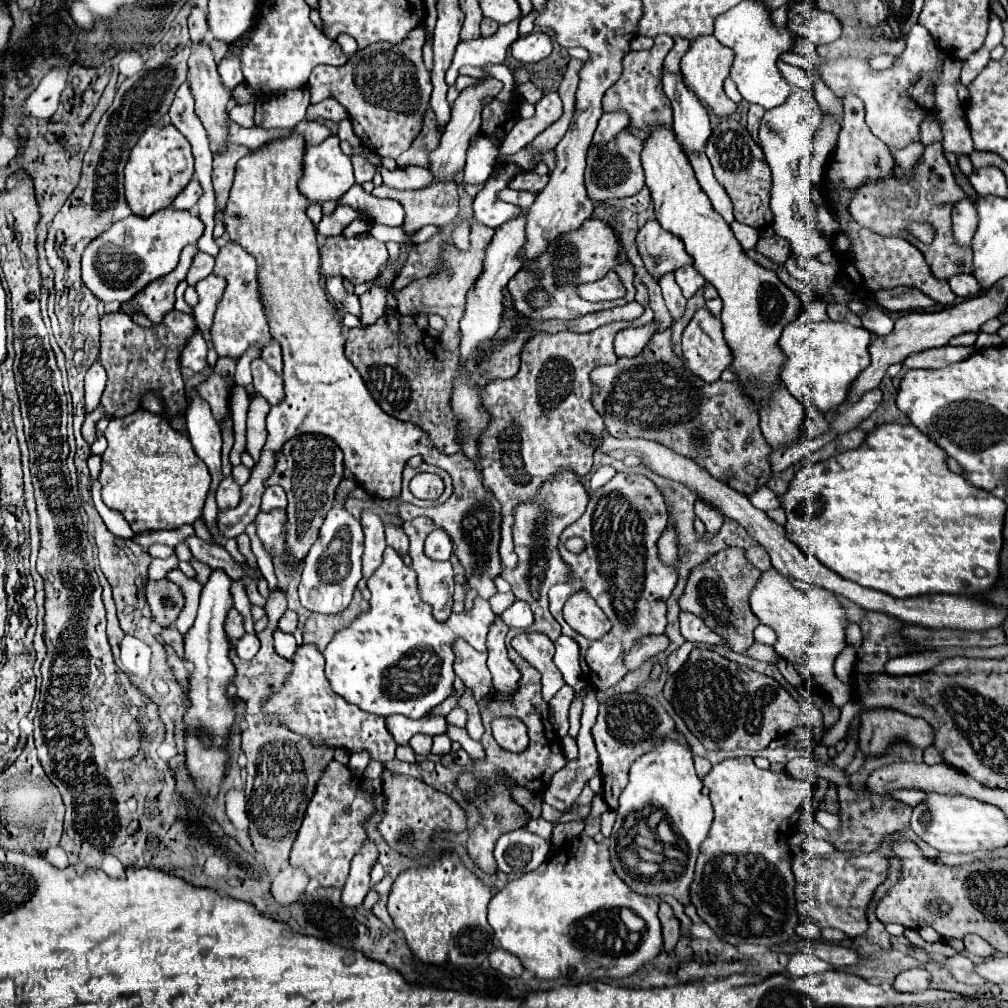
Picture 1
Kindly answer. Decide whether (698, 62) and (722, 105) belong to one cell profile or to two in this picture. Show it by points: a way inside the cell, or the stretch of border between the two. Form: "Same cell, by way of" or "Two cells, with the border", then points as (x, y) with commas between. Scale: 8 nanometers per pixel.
Same cell, by way of (708, 96)

